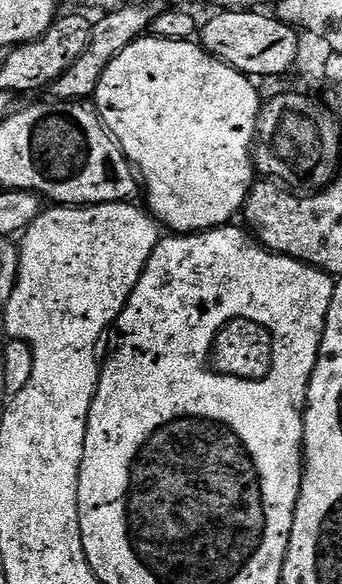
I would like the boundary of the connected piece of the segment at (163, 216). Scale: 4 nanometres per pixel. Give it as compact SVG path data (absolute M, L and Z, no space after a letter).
M146 34L127 50L123 50L113 61L109 63L103 72L102 80L98 84L95 95L95 111L101 117L101 122L110 136L116 140L121 148L121 153L129 159L133 165L140 183L143 185L144 203L158 225L164 226L173 234L192 234L194 232L207 232L210 228L219 228L230 223L233 215L240 213L245 207L245 199L253 189L255 183L255 169L253 167L253 146L257 138L257 122L261 119L263 96L257 93L257 88L250 77L245 76L239 70L235 70L230 64L217 60L214 56L201 47L200 43L190 40L164 40L162 37Z

